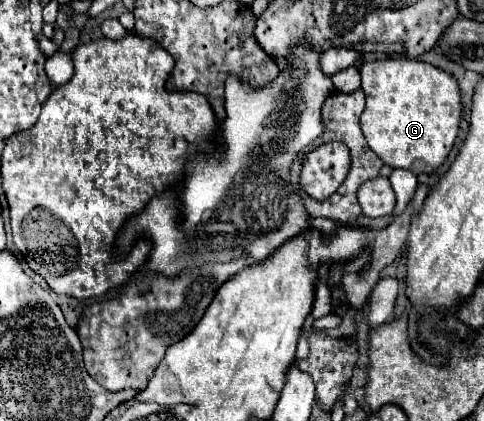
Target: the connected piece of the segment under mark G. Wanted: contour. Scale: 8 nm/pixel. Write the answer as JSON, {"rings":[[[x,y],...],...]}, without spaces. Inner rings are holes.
{"rings":[[[409,58],[365,62],[361,72],[361,90],[365,92],[367,104],[361,114],[361,130],[369,148],[391,168],[405,168],[413,174],[433,172],[447,158],[453,142],[459,134],[461,124],[461,94],[459,84],[447,72]]]}

